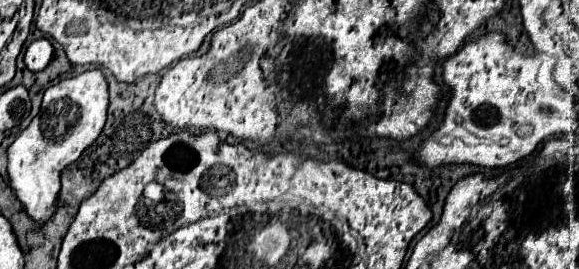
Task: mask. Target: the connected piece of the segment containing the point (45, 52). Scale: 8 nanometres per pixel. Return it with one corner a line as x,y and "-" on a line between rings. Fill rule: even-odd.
46,38
36,40
36,42
32,42
28,46
28,50
24,54
24,62
26,62
26,66
32,72
44,70
50,64
50,60
52,60
52,52
54,52
54,48
52,48
52,44

